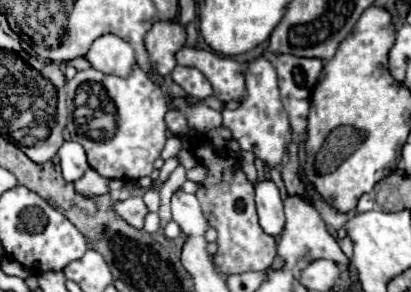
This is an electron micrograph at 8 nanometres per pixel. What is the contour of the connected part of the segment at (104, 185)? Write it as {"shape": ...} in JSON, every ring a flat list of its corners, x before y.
{"shape":[[89,168,85,172,85,176,75,182,75,192,85,196,85,198,95,198,101,194,107,194,109,192,109,180,99,176,95,170]]}

